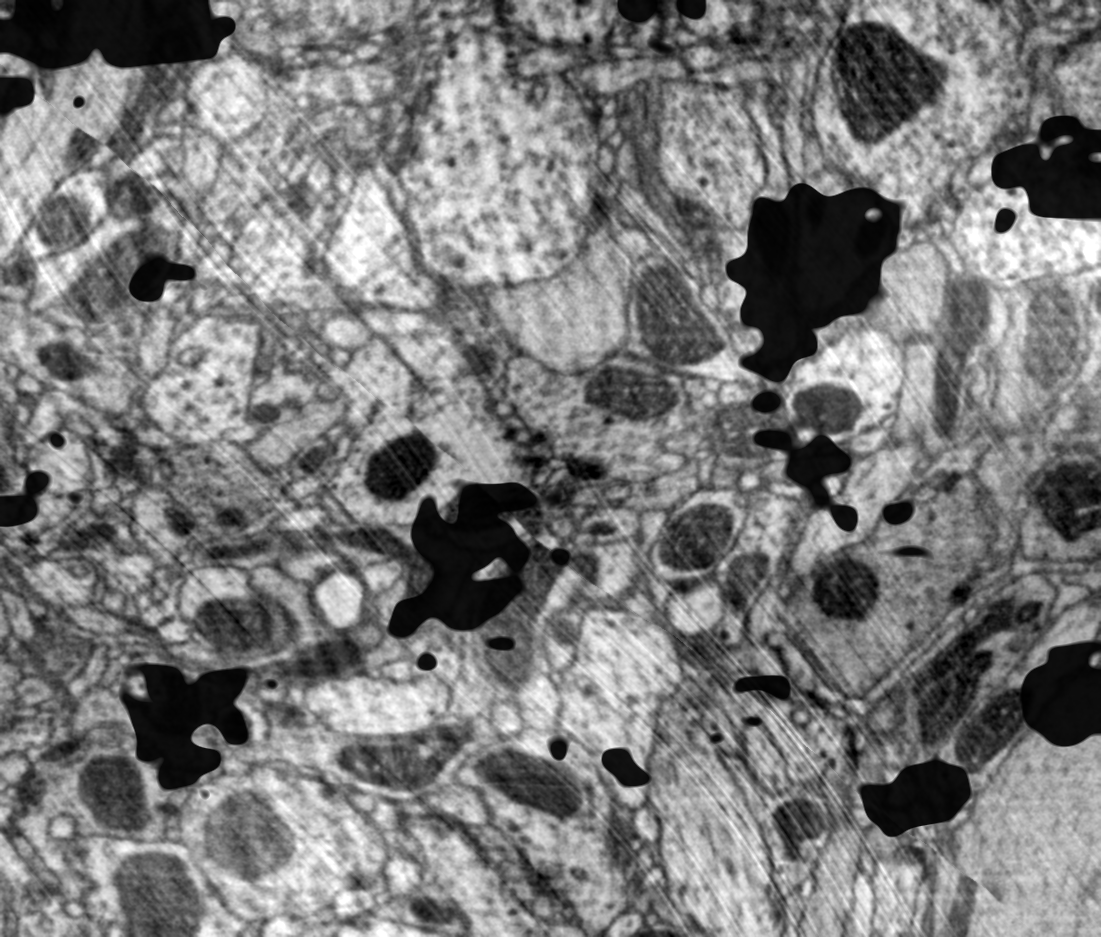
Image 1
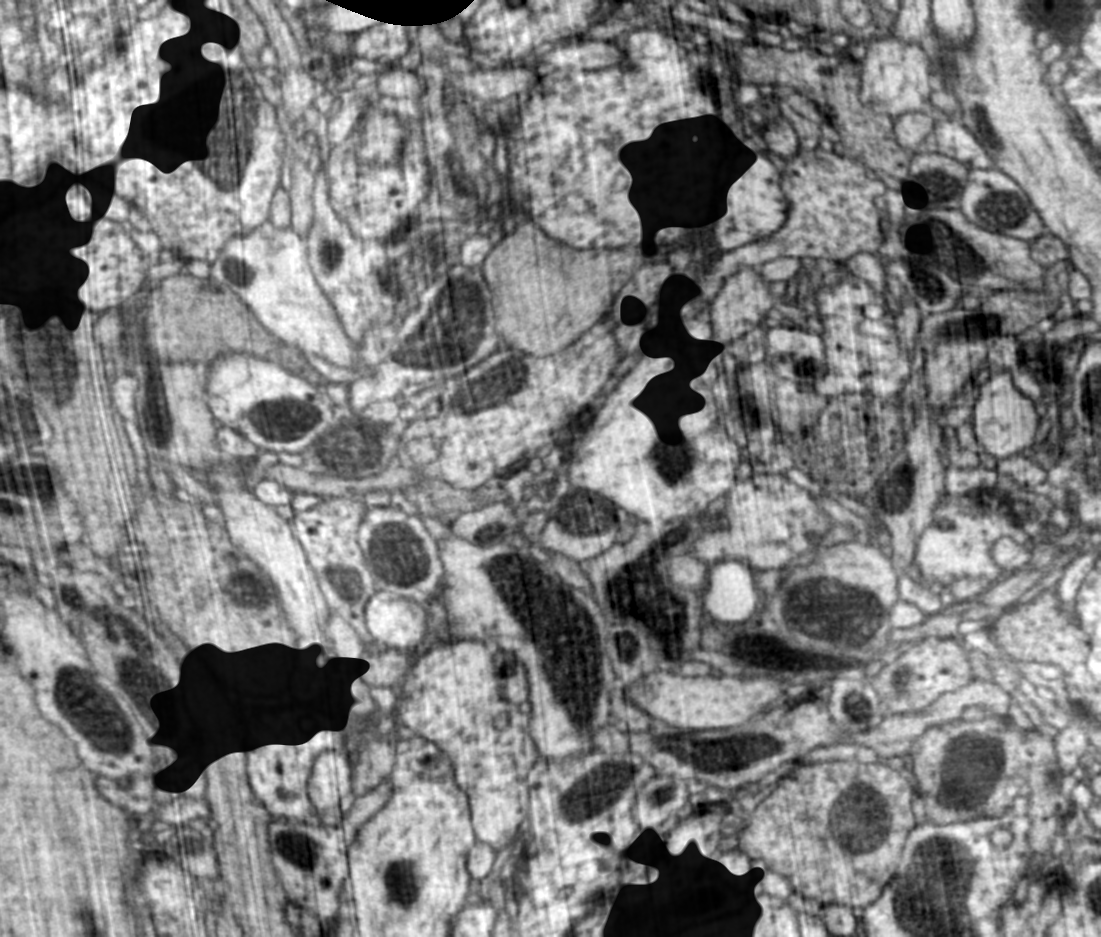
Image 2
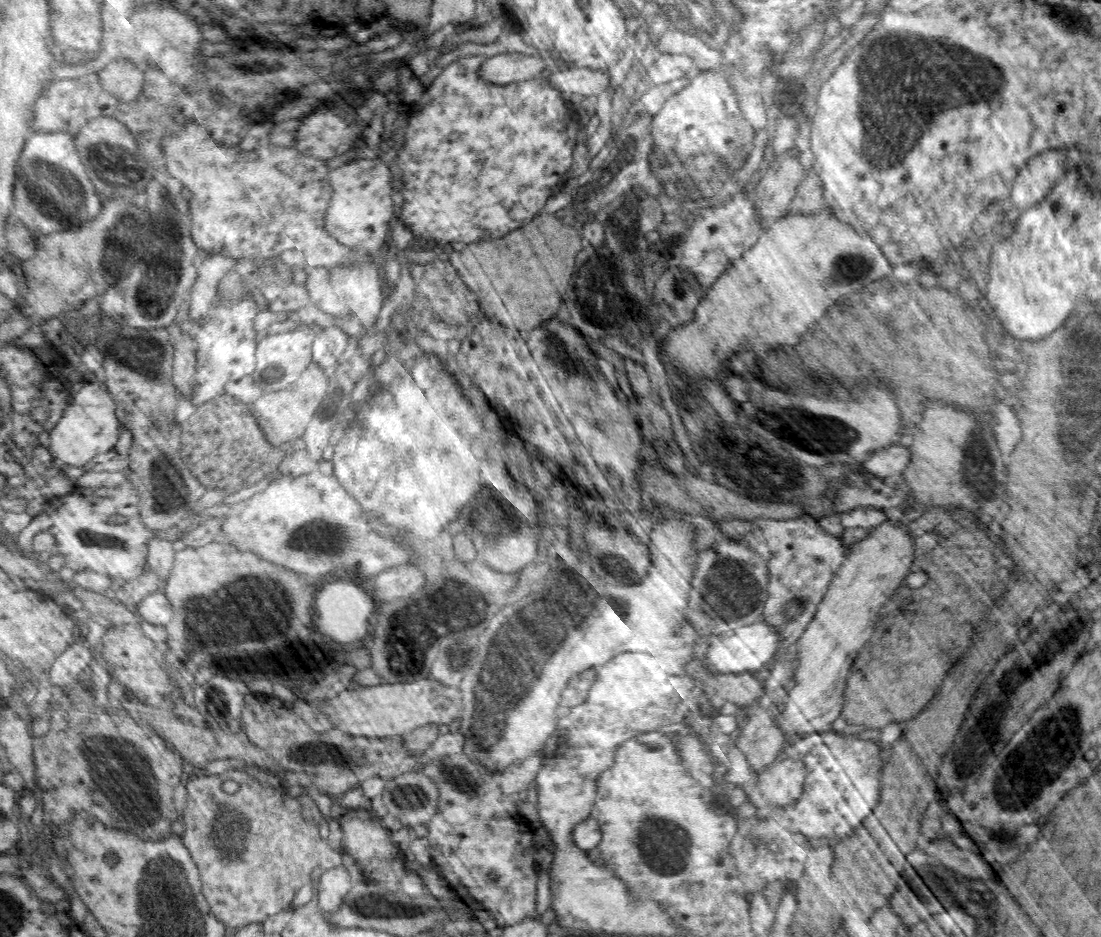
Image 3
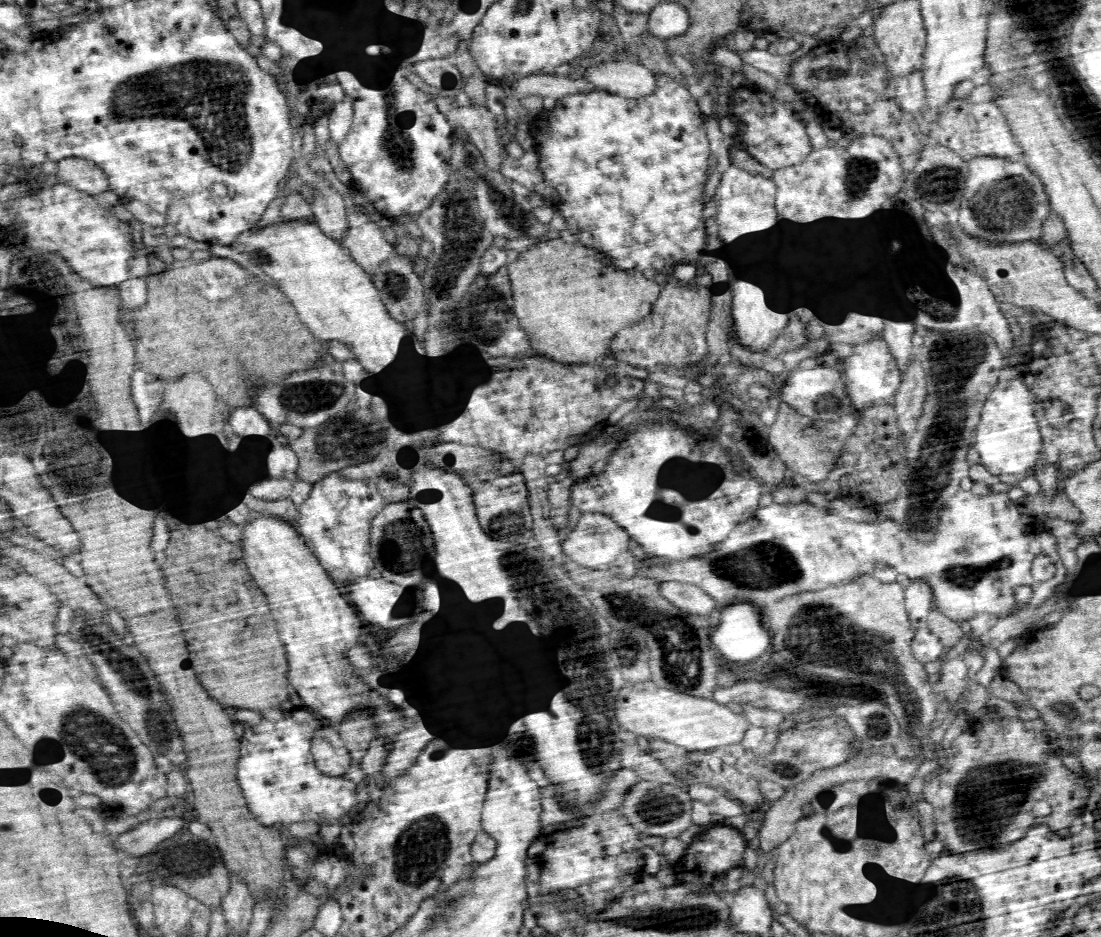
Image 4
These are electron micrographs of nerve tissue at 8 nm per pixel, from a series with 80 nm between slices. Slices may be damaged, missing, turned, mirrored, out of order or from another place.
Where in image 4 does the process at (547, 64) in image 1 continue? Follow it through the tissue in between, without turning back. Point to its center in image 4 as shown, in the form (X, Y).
(627, 79)

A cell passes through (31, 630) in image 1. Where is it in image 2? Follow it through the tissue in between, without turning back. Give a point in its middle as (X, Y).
(1071, 581)

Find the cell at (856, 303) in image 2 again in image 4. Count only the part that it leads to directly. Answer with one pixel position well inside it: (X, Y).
(872, 374)

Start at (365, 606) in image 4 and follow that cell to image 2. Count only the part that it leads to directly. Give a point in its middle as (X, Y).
(398, 622)

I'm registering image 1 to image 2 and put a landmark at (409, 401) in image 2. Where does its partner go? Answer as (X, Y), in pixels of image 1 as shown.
(708, 390)

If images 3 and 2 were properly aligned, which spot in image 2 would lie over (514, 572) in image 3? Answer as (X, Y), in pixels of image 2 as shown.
(574, 555)

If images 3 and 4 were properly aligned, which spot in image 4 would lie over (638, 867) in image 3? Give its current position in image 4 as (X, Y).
(439, 882)

